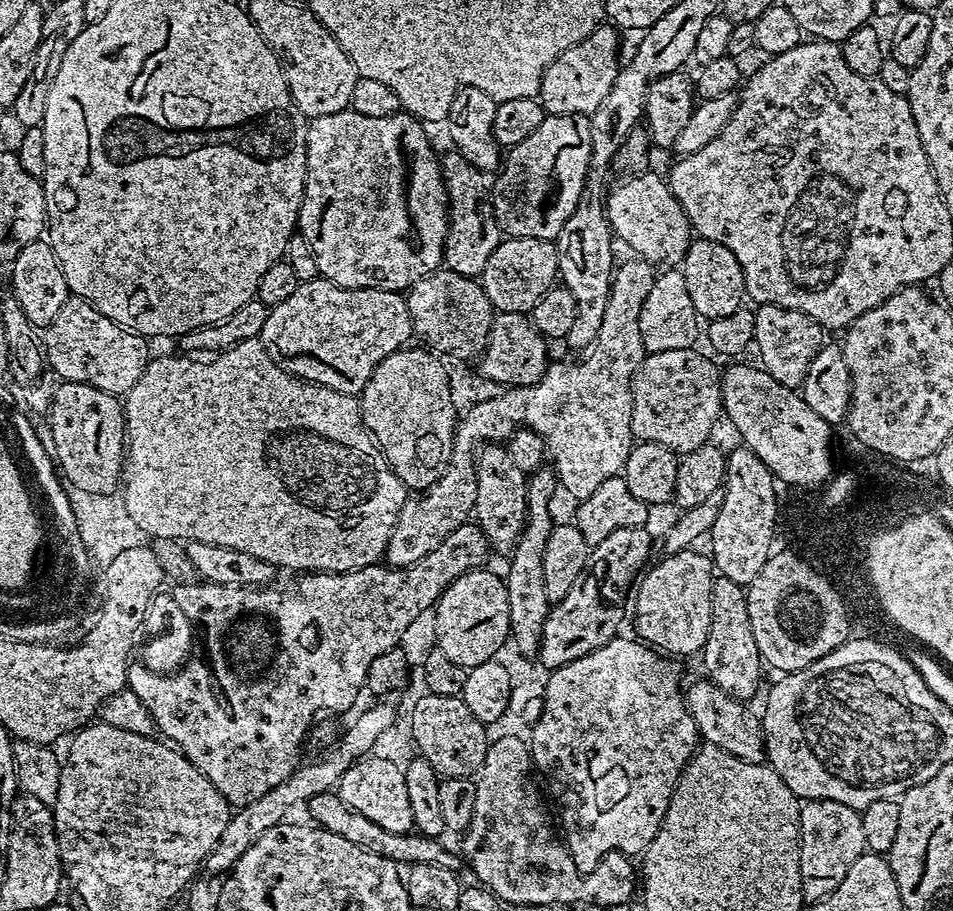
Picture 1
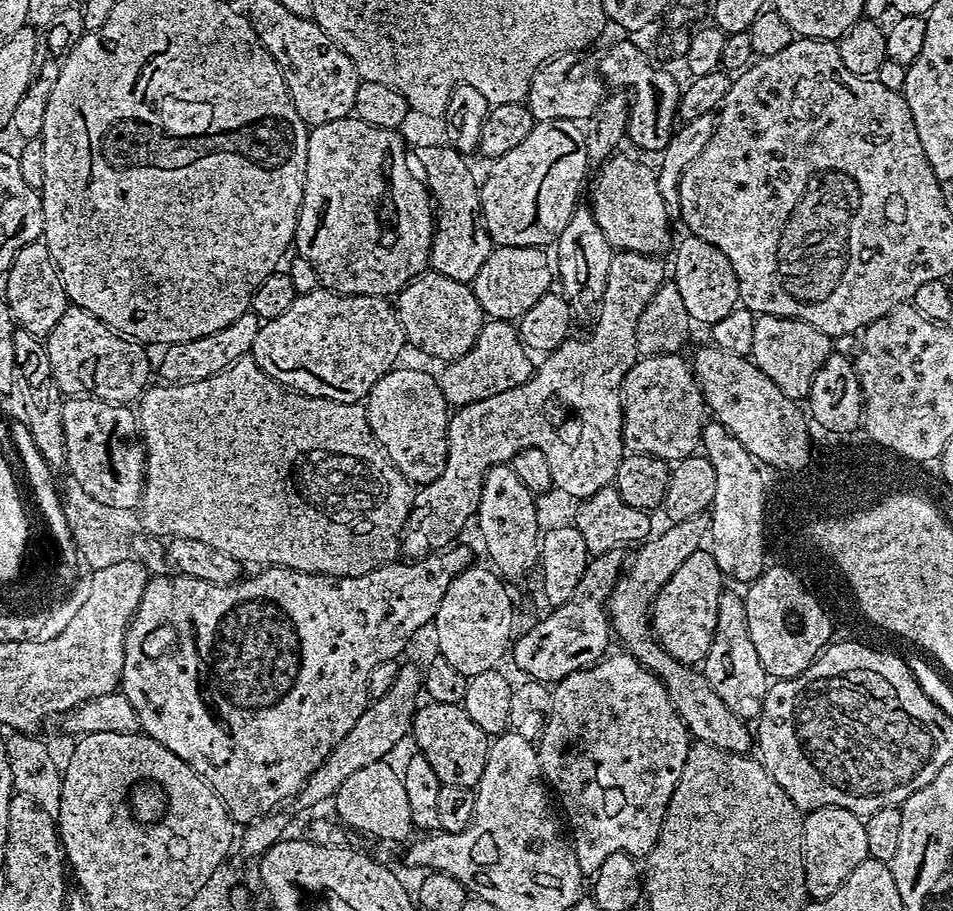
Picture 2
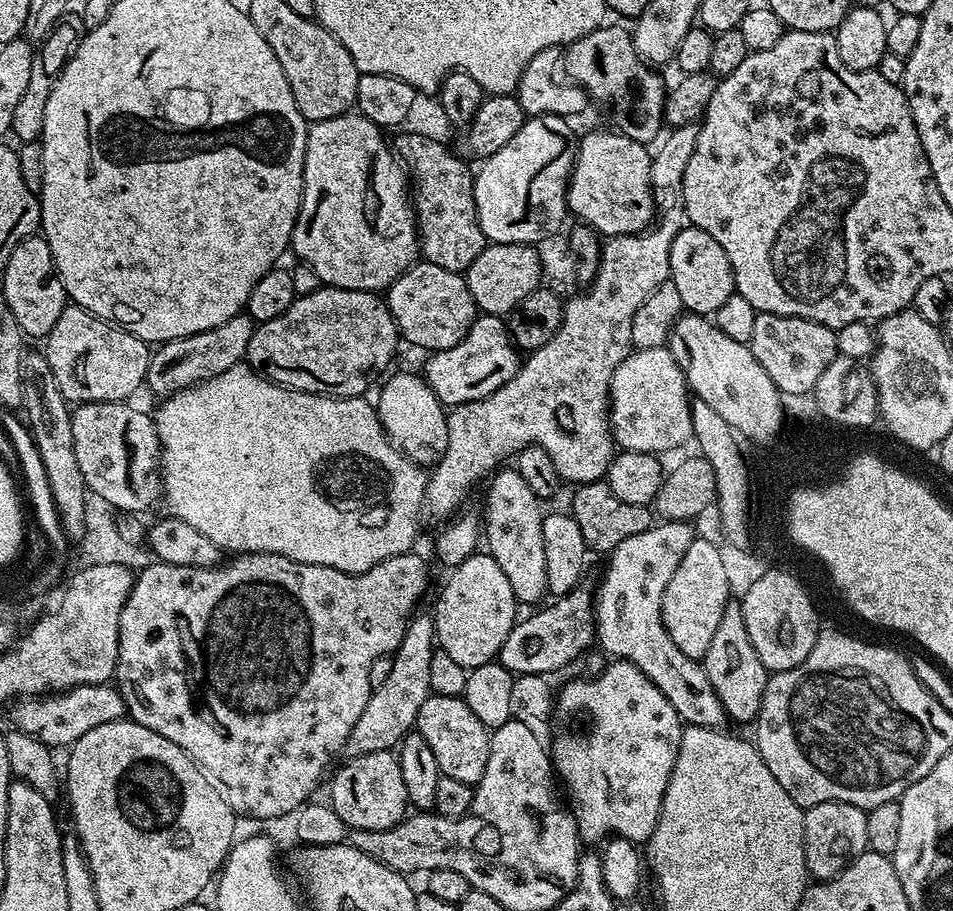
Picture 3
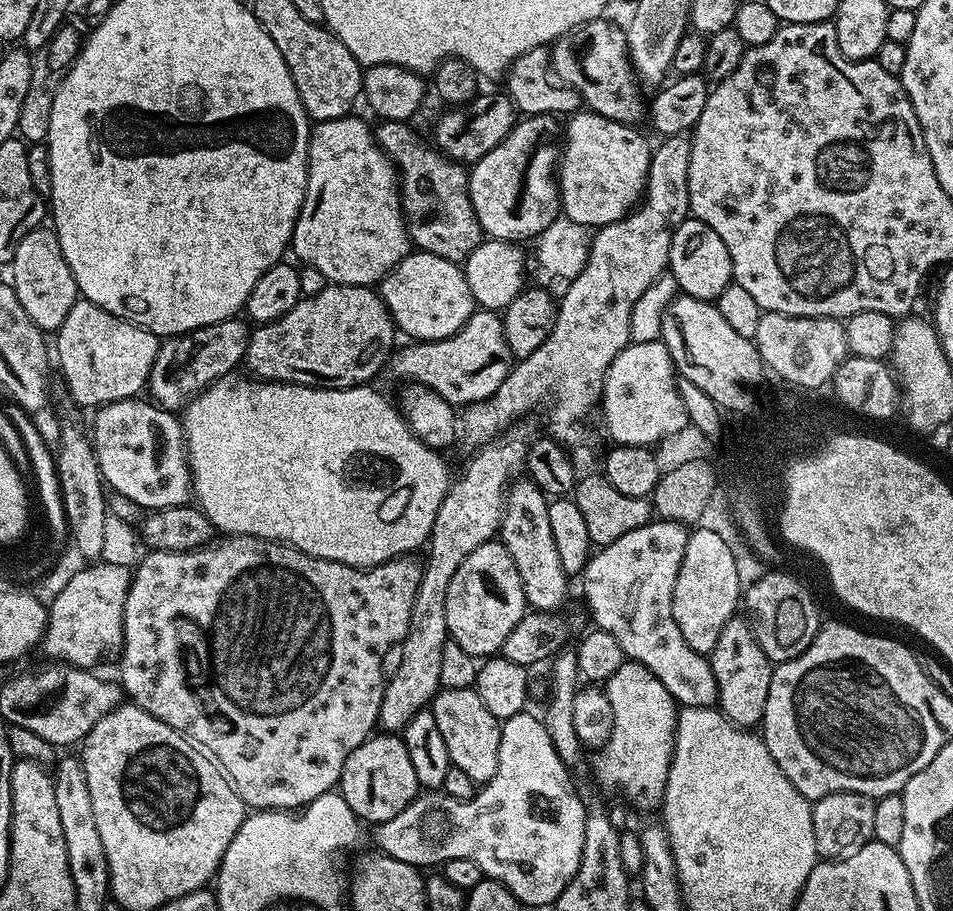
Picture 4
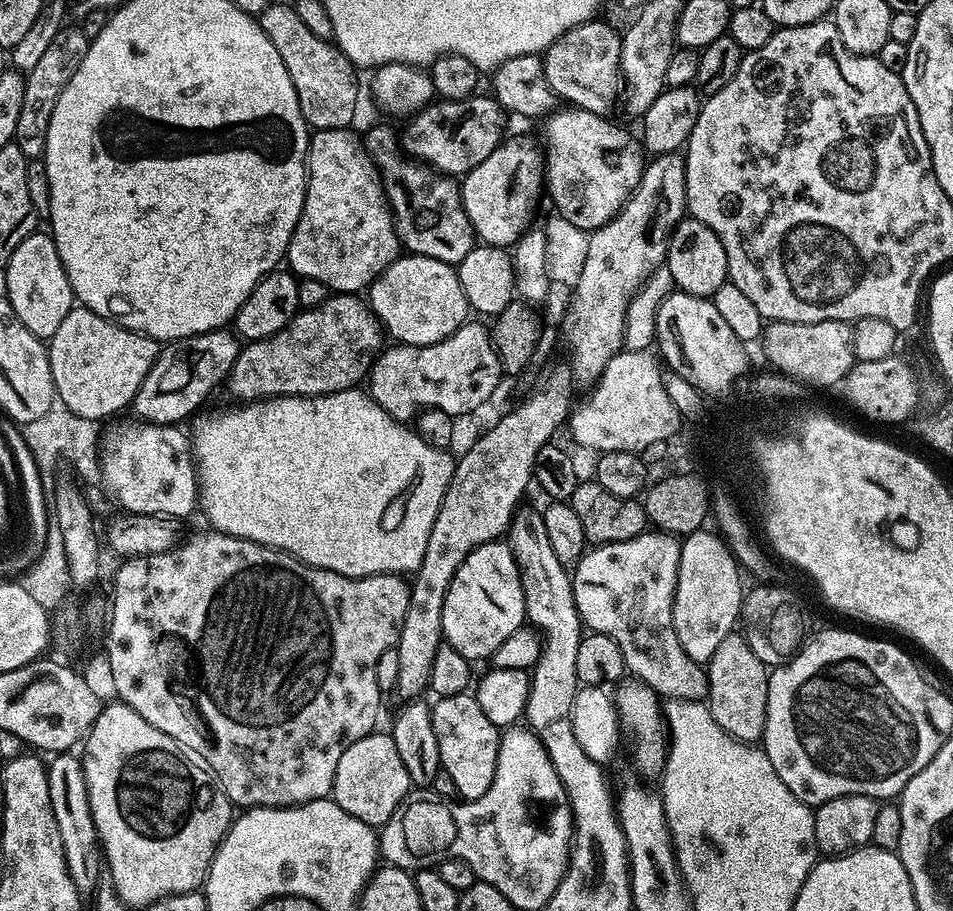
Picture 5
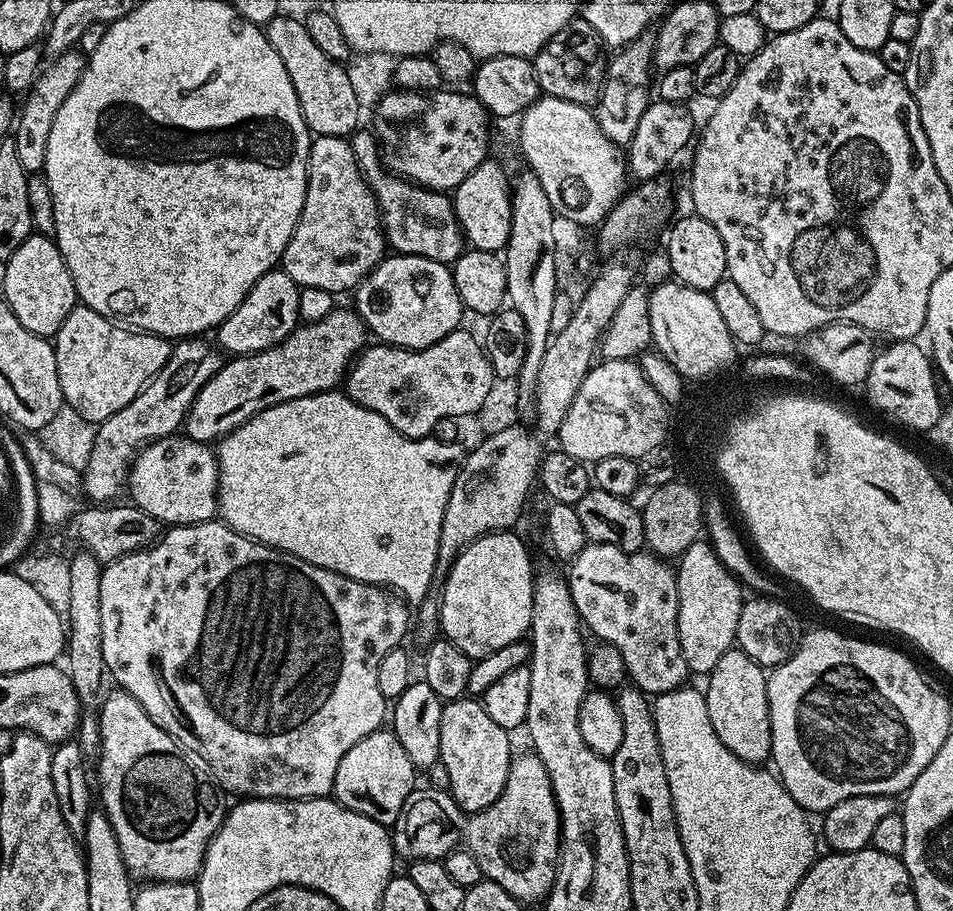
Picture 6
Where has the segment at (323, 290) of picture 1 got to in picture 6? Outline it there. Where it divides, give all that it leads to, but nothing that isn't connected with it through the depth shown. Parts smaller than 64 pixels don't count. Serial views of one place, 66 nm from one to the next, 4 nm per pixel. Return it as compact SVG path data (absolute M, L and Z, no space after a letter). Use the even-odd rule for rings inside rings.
M336 306L330 314L326 314L326 318L296 327L273 348L221 363L220 369L198 390L189 406L183 420L183 435L199 444L211 445L229 436L234 429L241 428L262 408L335 389L339 385L336 383L345 379L356 357L364 351L364 336L364 323L355 311L351 307Z

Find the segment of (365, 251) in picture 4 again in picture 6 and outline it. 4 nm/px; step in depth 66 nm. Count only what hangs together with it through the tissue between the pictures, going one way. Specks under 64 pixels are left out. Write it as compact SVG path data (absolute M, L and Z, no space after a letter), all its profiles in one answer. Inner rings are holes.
M316 136L308 150L308 185L304 209L298 218L298 226L284 251L282 270L301 288L317 288L333 294L355 289L356 285L370 275L372 269L385 259L386 237L382 216L375 196L364 175L356 165L352 145L342 136Z

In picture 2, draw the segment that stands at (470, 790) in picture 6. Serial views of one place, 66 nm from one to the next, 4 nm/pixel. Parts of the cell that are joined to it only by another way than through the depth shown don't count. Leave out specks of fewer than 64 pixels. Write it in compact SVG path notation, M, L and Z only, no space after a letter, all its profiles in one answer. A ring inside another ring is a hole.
M424 702L412 717L411 735L416 735L419 751L427 757L430 766L445 784L466 784L475 786L480 783L486 758L488 757L489 733L483 732L470 718L470 714L460 704L437 704Z

